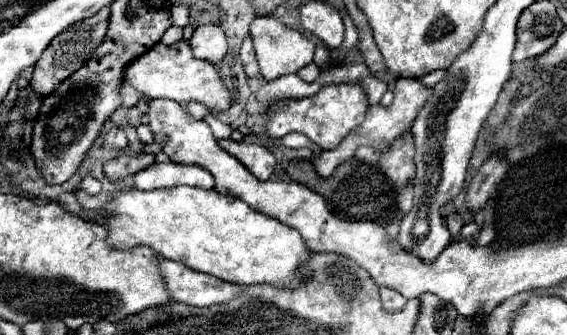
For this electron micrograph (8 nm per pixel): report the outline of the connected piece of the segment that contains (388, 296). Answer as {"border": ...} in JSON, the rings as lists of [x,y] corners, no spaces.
{"border":[[[381,288],[381,302],[383,302],[383,306],[387,310],[401,310],[407,300],[399,292],[395,292],[391,288]]]}

